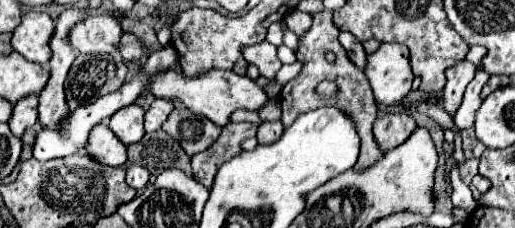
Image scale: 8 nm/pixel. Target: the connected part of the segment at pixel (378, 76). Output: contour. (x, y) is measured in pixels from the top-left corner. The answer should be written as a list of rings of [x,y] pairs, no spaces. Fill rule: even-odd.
[[[381,43],[375,53],[367,55],[365,75],[378,104],[391,106],[401,102],[411,91],[413,81],[407,47],[399,43]]]

